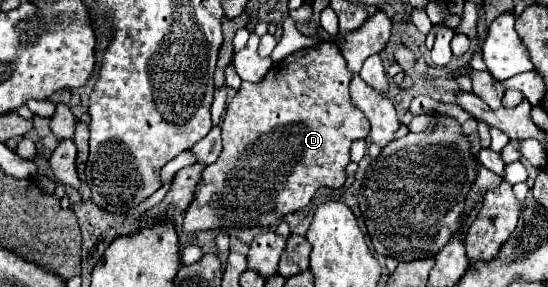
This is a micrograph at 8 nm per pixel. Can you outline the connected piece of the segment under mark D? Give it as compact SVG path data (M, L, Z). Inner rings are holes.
M319 42L313 48L299 50L273 64L267 76L257 82L243 82L223 116L223 152L215 164L205 166L197 182L193 202L183 220L183 232L201 230L235 230L235 228L269 228L283 220L285 214L297 212L309 204L317 188L341 188L345 168L351 162L349 148L357 138L367 138L369 122L357 110L349 96L351 72L335 42Z

